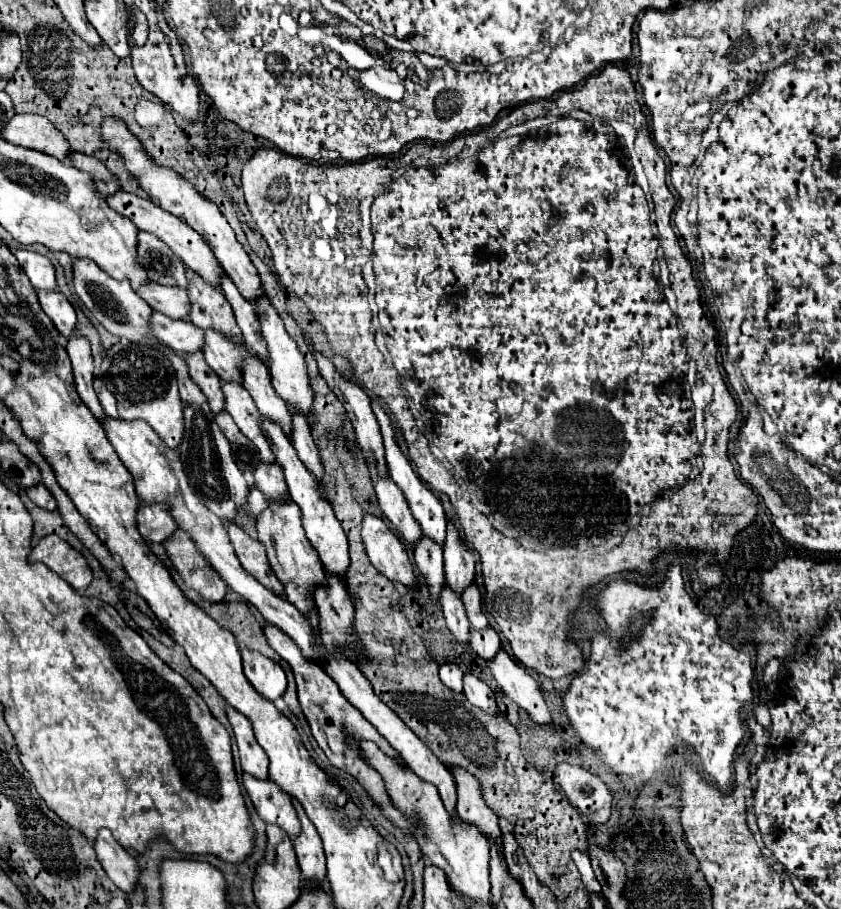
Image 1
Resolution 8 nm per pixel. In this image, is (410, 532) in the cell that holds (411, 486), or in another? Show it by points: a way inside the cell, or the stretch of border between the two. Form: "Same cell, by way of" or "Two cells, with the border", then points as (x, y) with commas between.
Two cells, with the border (388, 476), (404, 494), (404, 498), (406, 498), (406, 502), (410, 507), (410, 512), (414, 520), (420, 525), (423, 535)

